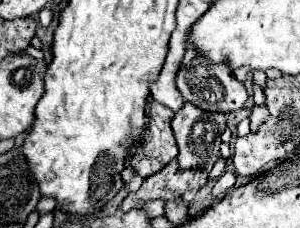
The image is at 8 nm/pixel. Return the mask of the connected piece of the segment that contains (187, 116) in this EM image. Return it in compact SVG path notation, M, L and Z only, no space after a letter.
M185 103L181 107L181 111L175 113L173 121L173 133L175 133L175 141L179 147L179 169L193 169L193 171L211 171L213 165L219 159L219 145L221 145L221 133L225 131L227 123L225 123L225 115L223 113L207 113L201 111L197 107L193 107L191 103Z

